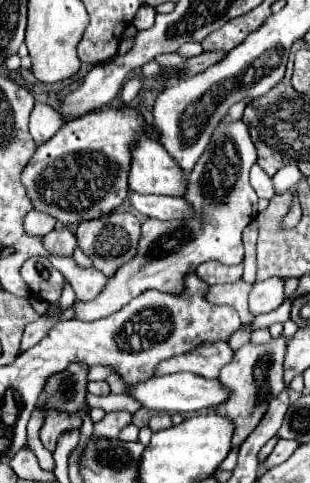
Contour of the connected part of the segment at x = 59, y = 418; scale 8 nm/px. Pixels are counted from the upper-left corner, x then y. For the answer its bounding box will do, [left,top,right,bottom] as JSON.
[40,408,88,452]

